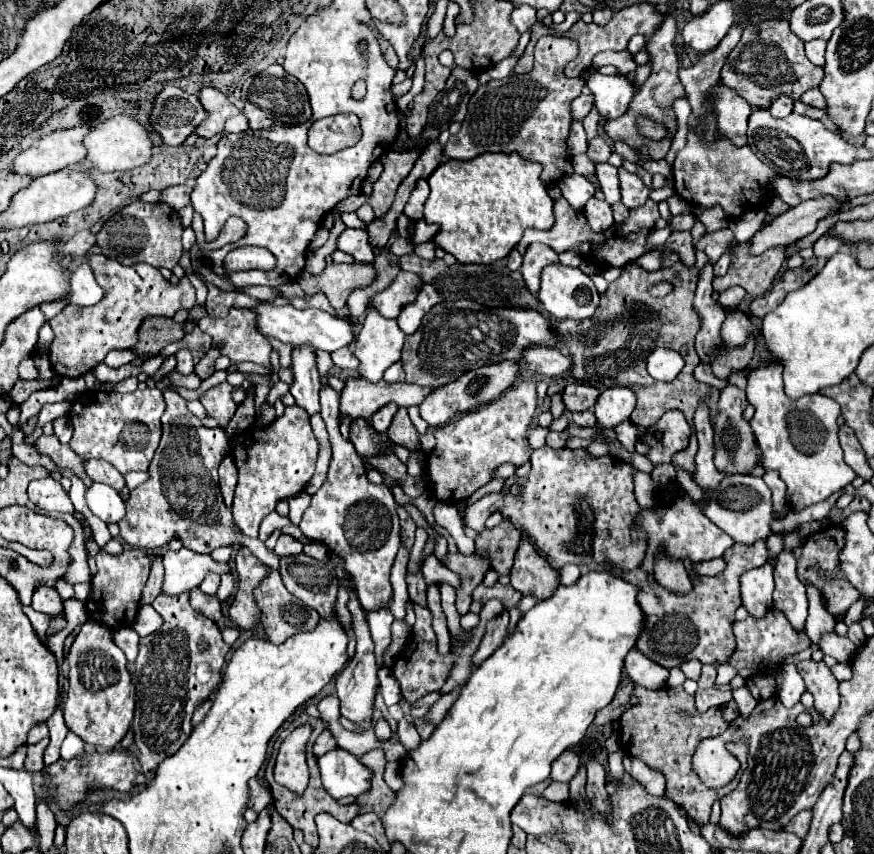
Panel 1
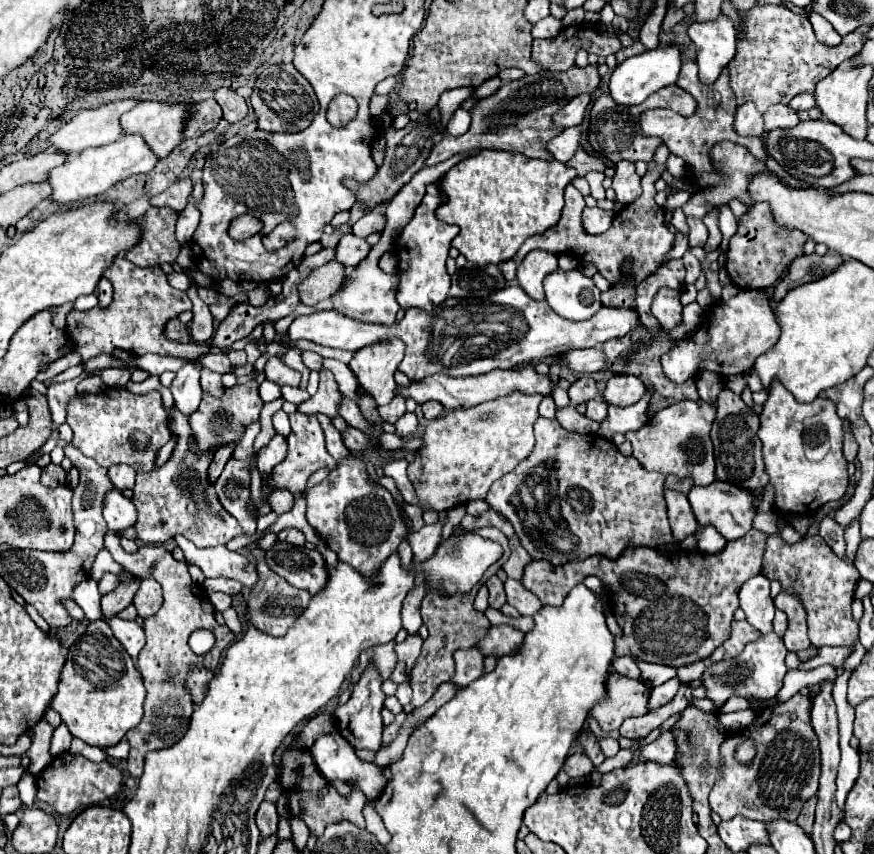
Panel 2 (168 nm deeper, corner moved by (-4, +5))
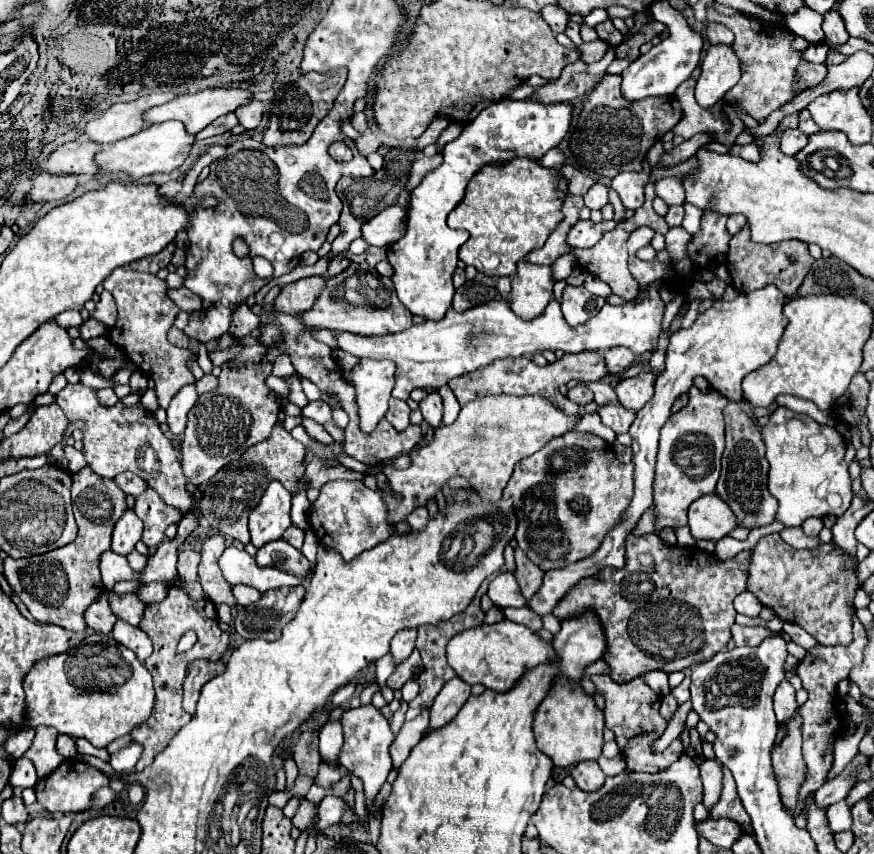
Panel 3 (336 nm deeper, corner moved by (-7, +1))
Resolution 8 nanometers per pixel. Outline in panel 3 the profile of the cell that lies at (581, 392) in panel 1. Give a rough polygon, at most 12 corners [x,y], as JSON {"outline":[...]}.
{"outline":[[577,383],[567,397],[583,407],[593,401],[593,391]]}

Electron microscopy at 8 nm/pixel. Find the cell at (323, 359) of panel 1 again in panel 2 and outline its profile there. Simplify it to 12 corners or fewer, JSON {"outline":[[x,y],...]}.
{"outline":[[320,371],[318,393],[298,411],[338,415],[340,393],[334,375]]}

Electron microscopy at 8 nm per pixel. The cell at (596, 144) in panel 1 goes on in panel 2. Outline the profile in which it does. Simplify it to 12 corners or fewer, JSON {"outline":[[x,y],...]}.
{"outline":[[582,149],[566,165],[574,167],[578,177],[588,171],[604,171],[606,163],[598,155]]}

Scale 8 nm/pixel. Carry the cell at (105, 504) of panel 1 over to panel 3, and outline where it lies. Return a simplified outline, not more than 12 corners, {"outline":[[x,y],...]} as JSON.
{"outline":[[131,509],[115,523],[111,549],[127,555],[141,539],[143,521]]}

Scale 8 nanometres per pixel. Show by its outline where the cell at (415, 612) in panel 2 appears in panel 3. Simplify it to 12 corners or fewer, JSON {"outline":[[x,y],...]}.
{"outline":[[417,629],[399,631],[391,641],[395,663],[405,661],[417,639]]}

